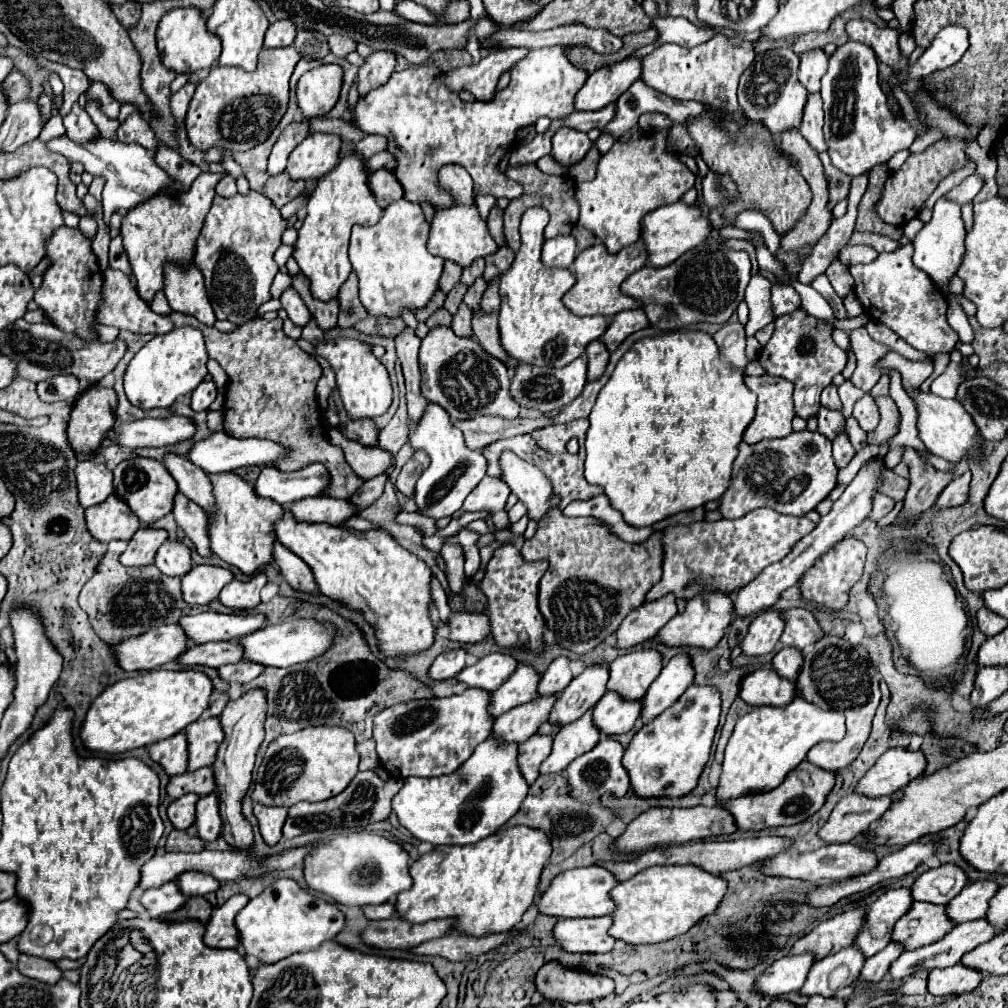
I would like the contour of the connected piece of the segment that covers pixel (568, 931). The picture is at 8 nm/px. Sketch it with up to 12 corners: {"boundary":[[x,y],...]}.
{"boundary":[[610,916],[560,918],[554,938],[572,954],[610,952]]}

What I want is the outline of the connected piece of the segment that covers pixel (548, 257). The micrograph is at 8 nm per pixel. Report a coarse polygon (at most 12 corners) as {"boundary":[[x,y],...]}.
{"boundary":[[576,238],[546,240],[542,262],[550,268],[568,268],[576,258]]}

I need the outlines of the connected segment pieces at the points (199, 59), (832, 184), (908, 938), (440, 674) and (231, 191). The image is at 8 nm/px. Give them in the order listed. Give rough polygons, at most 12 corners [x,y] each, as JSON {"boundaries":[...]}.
{"boundaries":[[[174,8],[156,32],[176,72],[210,68],[220,38],[198,8]],[[828,152],[820,154],[830,190],[832,210],[848,194],[848,176],[832,166]],[[914,902],[892,942],[906,952],[954,928],[946,906]],[[466,652],[440,654],[428,668],[430,680],[454,678],[466,666]],[[228,174],[216,184],[216,194],[224,198],[238,194],[236,180]]]}

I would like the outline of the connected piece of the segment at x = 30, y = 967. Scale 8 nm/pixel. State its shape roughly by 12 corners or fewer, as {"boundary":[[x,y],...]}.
{"boundary":[[20,954],[16,968],[24,976],[56,984],[60,968],[44,958]]}

